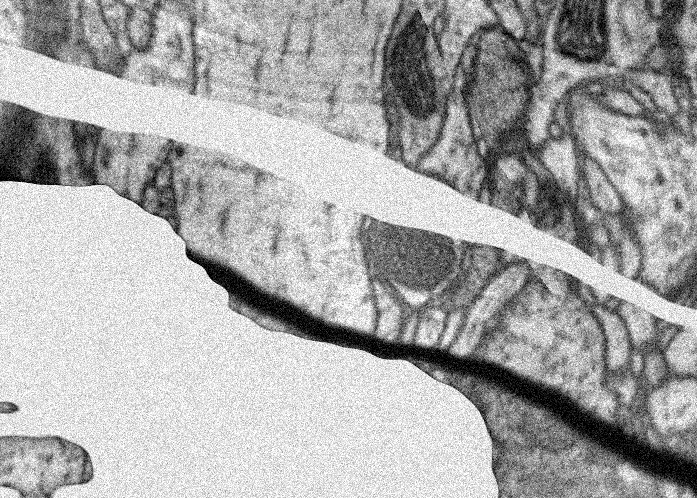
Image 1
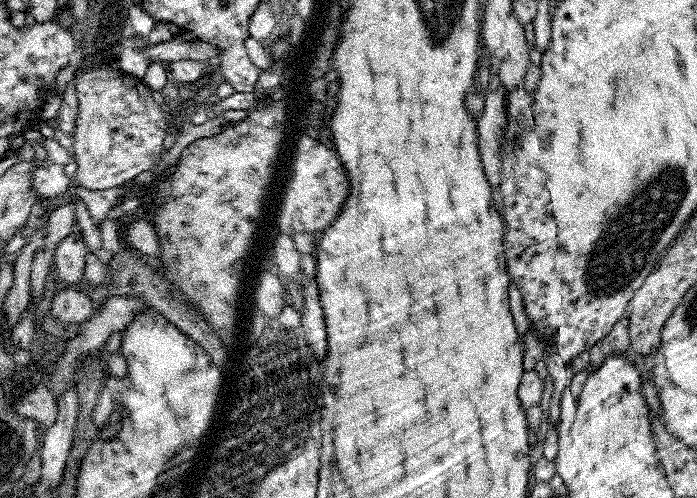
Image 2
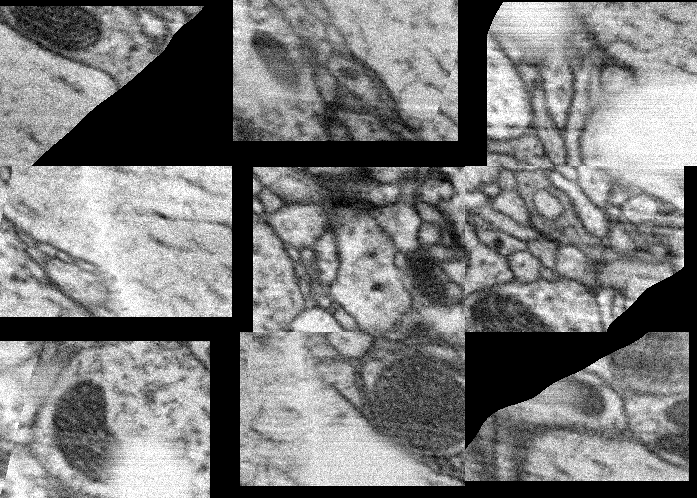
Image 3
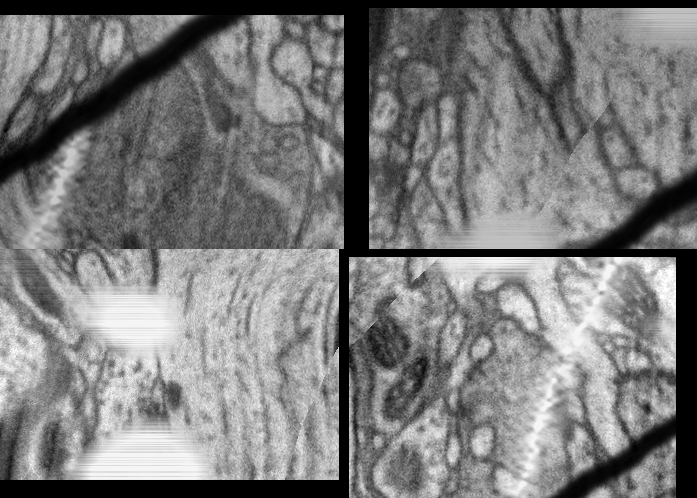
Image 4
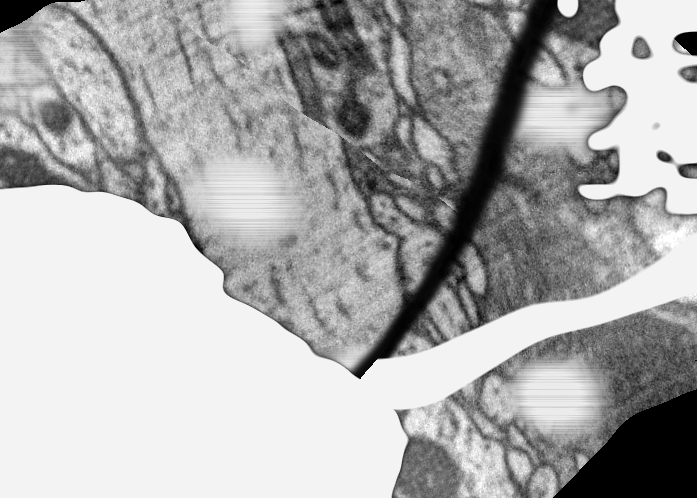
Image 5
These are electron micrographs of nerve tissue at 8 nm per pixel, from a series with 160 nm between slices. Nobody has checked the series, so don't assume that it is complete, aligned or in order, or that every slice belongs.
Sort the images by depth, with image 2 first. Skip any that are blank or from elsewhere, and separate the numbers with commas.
2, 3, 1, 4, 5

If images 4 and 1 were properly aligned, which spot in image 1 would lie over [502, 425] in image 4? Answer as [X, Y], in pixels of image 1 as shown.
[495, 139]

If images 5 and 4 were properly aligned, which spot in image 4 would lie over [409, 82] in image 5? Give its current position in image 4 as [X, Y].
[461, 400]

